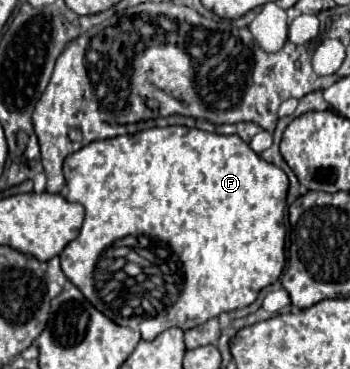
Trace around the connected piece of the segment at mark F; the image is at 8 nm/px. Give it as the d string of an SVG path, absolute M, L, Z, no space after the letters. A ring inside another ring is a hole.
M153 127L147 131L139 131L135 135L121 135L121 137L113 137L113 139L103 139L103 141L93 141L87 147L83 147L81 151L69 155L63 163L63 175L67 181L67 201L77 201L85 207L85 221L83 227L79 231L77 243L69 243L61 257L61 269L67 275L67 279L77 285L77 289L87 297L87 301L101 311L105 317L109 317L111 321L115 321L117 325L123 327L131 327L133 331L141 333L141 339L151 341L155 339L159 333L163 333L169 327L179 327L179 329L191 329L197 327L201 323L205 323L211 317L219 317L223 311L233 311L233 309L243 309L247 305L251 305L259 291L267 285L273 285L283 267L285 267L285 226L283 223L287 203L287 192L289 188L289 179L279 167L263 161L239 135L217 135L217 133L207 133L207 131L199 131L199 129L187 129L187 127ZM127 235L147 235L149 239L155 239L155 243L161 243L165 247L169 247L171 253L175 253L175 257L179 259L179 265L171 265L171 273L169 277L155 277L155 279L145 279L143 283L135 283L135 279L117 279L117 273L105 273L105 269L101 267L99 259L105 253L107 247L111 247L111 243L115 243L115 239L123 239Z

